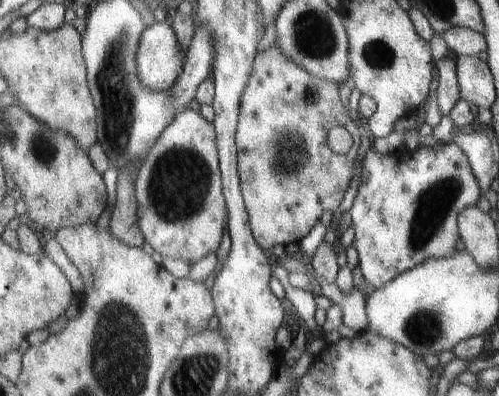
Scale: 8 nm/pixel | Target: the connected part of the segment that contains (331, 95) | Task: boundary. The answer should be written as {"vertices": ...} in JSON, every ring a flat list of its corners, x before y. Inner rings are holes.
{"vertices":[[275,44,256,56,248,89,245,89,244,97,241,99,236,143,242,194,252,233,257,244,269,254,277,245,284,247,289,243,299,245,320,224,319,219,325,211,331,214,338,211,353,179,355,159,361,147,361,136,339,97,338,85,333,81,313,77,301,65,291,61,283,53,283,49],[337,126,345,128,354,141,352,148,344,155,337,155,335,151,331,151,327,143,329,129]]}

